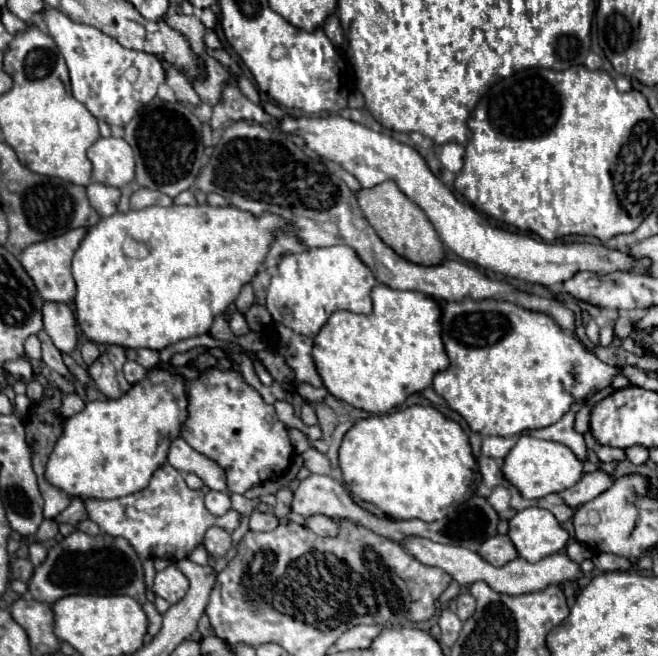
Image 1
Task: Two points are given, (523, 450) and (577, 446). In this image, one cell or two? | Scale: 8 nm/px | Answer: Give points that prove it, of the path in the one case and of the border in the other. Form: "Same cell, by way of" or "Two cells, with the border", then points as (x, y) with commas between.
Two cells, with the border (525, 434), (536, 436), (538, 439), (563, 443), (566, 447), (570, 448), (570, 451), (574, 453), (578, 461), (583, 462)

